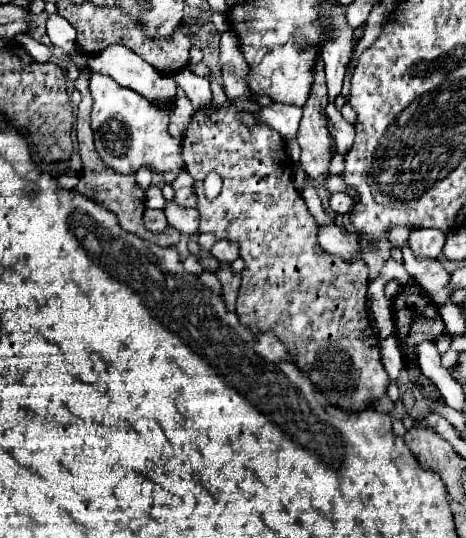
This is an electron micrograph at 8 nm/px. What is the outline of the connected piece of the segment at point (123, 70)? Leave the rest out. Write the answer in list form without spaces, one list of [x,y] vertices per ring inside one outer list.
[[[109,46],[107,50],[99,52],[99,54],[89,54],[87,58],[87,64],[93,72],[99,72],[99,74],[107,74],[111,76],[119,86],[125,86],[129,90],[135,90],[137,94],[141,94],[143,98],[147,98],[149,102],[153,104],[169,104],[171,100],[175,100],[175,90],[177,90],[177,84],[171,76],[165,76],[165,74],[159,74],[153,66],[149,66],[143,58],[139,58],[135,52],[123,48],[123,46]]]

